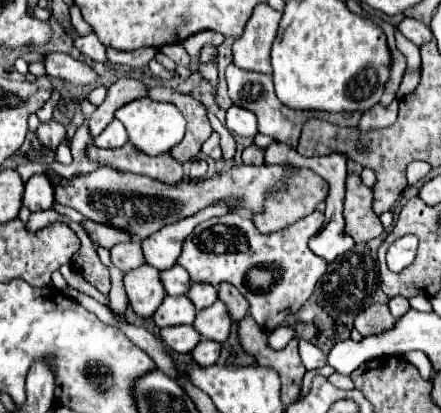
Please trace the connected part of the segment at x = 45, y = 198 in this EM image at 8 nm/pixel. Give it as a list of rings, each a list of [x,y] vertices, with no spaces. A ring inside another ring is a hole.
[[[33,175],[25,183],[25,195],[23,195],[23,205],[29,211],[43,211],[51,209],[55,205],[55,191],[51,189],[51,181],[45,175]]]

